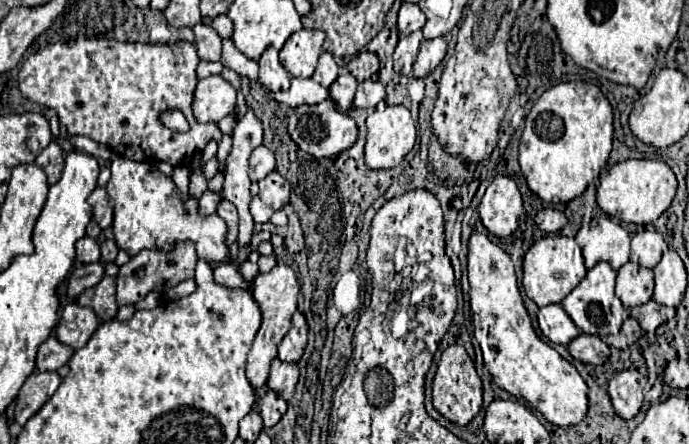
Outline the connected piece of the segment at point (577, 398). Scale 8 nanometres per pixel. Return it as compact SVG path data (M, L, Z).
M473 232L471 238L469 238L467 272L469 272L469 286L471 286L471 290L469 290L471 300L469 302L471 302L473 334L475 334L475 340L479 342L479 346L483 350L485 368L493 376L493 382L499 388L513 394L515 398L527 400L527 404L533 410L541 412L543 418L547 422L551 422L551 424L557 424L557 426L563 426L563 428L579 424L587 414L587 384L579 376L575 366L571 362L563 360L559 356L559 352L553 350L549 344L545 344L537 336L537 332L533 330L531 318L529 318L527 310L525 310L525 304L523 304L521 294L519 294L519 286L517 286L511 256L505 250L501 250L497 244L493 244L485 234Z

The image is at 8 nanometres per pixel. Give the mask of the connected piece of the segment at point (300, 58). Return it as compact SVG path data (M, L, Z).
M299 30L289 36L281 48L281 64L295 78L311 78L317 68L317 58L323 50L325 34L321 30Z

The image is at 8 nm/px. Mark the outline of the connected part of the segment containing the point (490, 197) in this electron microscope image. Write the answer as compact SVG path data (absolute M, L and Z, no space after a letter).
M497 176L491 186L486 189L485 196L479 204L479 216L483 226L489 230L489 234L497 236L497 238L505 238L509 234L513 234L519 228L519 222L525 218L525 208L523 208L523 198L521 192L515 184L513 178L509 176Z

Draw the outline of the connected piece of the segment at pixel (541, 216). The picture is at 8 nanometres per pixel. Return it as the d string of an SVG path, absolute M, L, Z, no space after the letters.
M553 208L541 209L534 220L538 228L541 228L543 232L557 232L567 224L565 214Z

